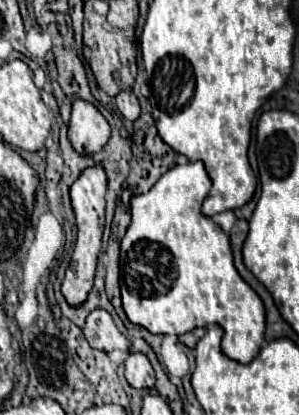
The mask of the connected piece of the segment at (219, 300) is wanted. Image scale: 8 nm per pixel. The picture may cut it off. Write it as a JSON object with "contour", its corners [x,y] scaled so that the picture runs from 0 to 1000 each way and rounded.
{"contour":[[[629,388],[562,407],[522,446],[441,480],[441,537],[408,576],[401,643],[408,643],[408,735],[428,769],[455,783],[488,788],[522,807],[609,807],[649,788],[729,778],[749,793],[742,846],[796,870],[836,875],[863,855],[883,822],[890,754],[863,706],[803,667],[783,643],[769,571],[702,523],[676,518],[676,480],[696,470],[709,436],[676,388]]]}

